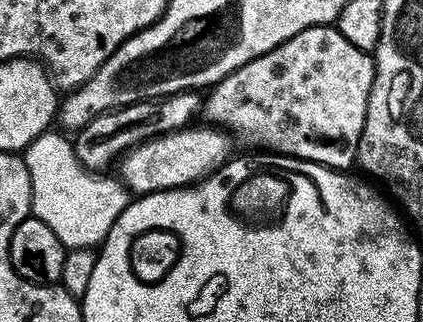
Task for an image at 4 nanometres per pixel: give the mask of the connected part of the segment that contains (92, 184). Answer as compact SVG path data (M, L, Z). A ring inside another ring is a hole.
M55 130L43 133L29 147L25 149L23 156L25 166L29 170L31 179L31 215L37 217L57 238L63 243L64 248L94 249L102 244L104 238L109 234L113 222L125 210L129 203L129 189L122 180L111 174L96 174L89 168L83 167L83 163L77 158L74 143L63 136L58 136Z

